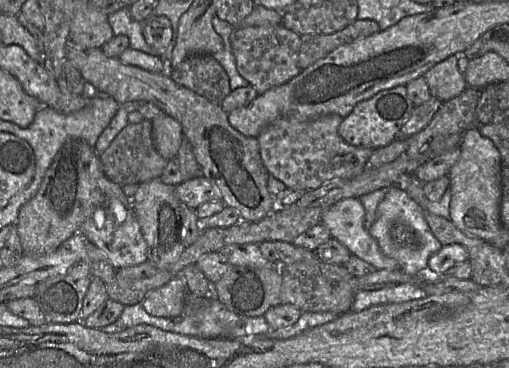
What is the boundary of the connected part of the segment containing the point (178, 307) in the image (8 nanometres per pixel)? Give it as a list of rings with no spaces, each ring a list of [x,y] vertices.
[[[179,275],[161,287],[149,291],[141,304],[150,315],[172,318],[183,313],[187,294],[185,280]]]

